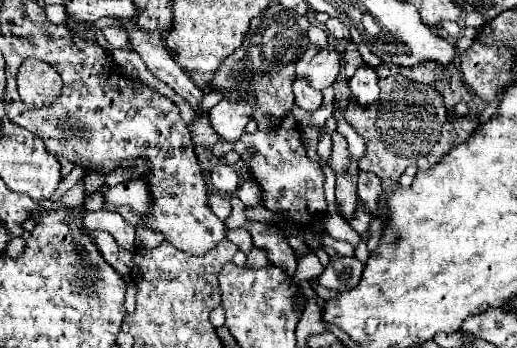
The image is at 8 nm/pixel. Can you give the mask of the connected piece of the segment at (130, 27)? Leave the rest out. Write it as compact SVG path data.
M120 20L120 24L130 34L132 50L142 58L146 68L162 80L166 86L170 86L178 96L182 96L192 108L198 108L202 102L202 90L194 86L190 76L170 58L170 54L164 48L164 42L160 36L154 36L154 32L144 34L140 28L134 26L130 20Z

